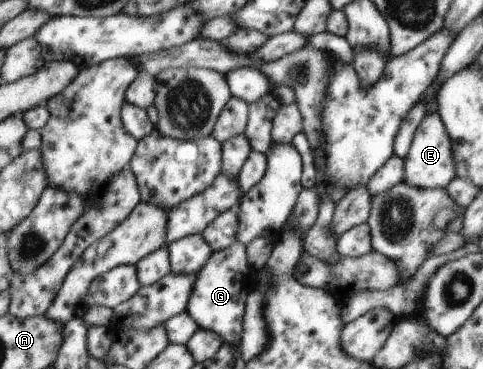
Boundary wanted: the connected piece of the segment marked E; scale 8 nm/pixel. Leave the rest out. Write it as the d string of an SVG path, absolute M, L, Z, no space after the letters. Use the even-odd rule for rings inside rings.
M427 112L421 120L407 157L404 159L404 181L413 187L446 188L457 177L456 159L447 128L437 112Z

